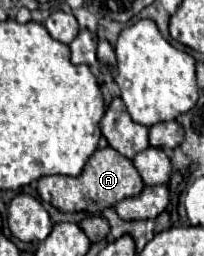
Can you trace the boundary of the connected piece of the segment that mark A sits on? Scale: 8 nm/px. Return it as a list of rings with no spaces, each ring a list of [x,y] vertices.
[[[111,147],[97,149],[91,159],[85,163],[81,175],[69,177],[69,175],[45,175],[39,179],[37,191],[43,201],[51,203],[59,211],[73,213],[73,211],[87,211],[87,213],[101,213],[107,207],[113,207],[117,201],[125,197],[139,195],[143,191],[143,179],[137,173],[131,159],[123,157]]]

